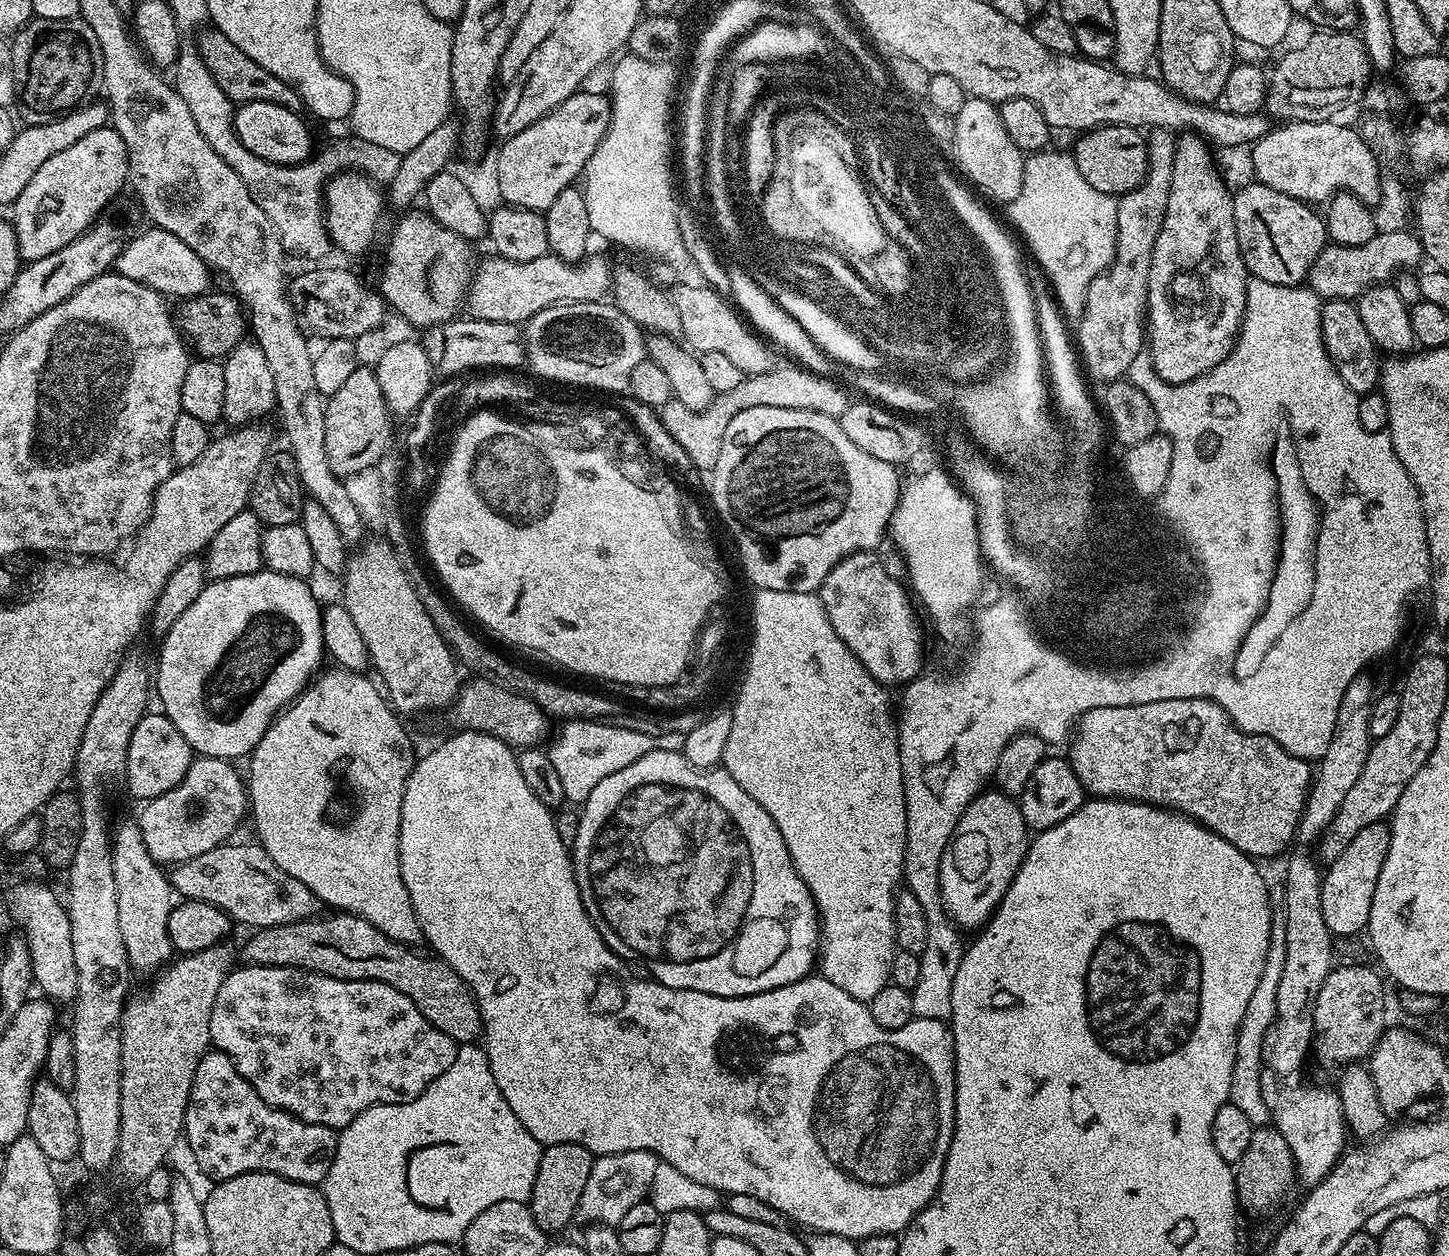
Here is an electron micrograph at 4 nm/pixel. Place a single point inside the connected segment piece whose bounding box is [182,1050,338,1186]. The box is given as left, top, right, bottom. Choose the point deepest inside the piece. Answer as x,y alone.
231,1130

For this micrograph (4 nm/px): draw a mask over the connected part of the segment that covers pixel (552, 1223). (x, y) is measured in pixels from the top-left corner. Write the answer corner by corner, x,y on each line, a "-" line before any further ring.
549,1144
541,1151
530,1207
534,1222
545,1234
560,1232
577,1215
579,1199
590,1178
594,1154
577,1144

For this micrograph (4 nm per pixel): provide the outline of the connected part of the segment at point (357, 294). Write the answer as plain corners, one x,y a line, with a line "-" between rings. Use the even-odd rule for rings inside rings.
312,266
309,272
304,272
301,276
291,277
290,299
292,306
296,310
296,321
298,326
304,331
305,336
317,338
320,342
332,339
348,339
355,341
358,336
364,336
367,332
372,332
384,320
386,305
383,296
379,291
364,288
364,284
348,268
324,268
328,266

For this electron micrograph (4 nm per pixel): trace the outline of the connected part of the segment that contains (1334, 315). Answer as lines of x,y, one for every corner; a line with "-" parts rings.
1351,300
1323,301
1320,309
1320,325
1324,349
1334,370
1338,370
1338,378
1342,378
1342,382
1346,382
1346,386
1350,386
1350,390
1359,397
1377,391
1382,356
1376,343
1370,338
1370,333
1362,322
1362,314
1358,314
1355,303

